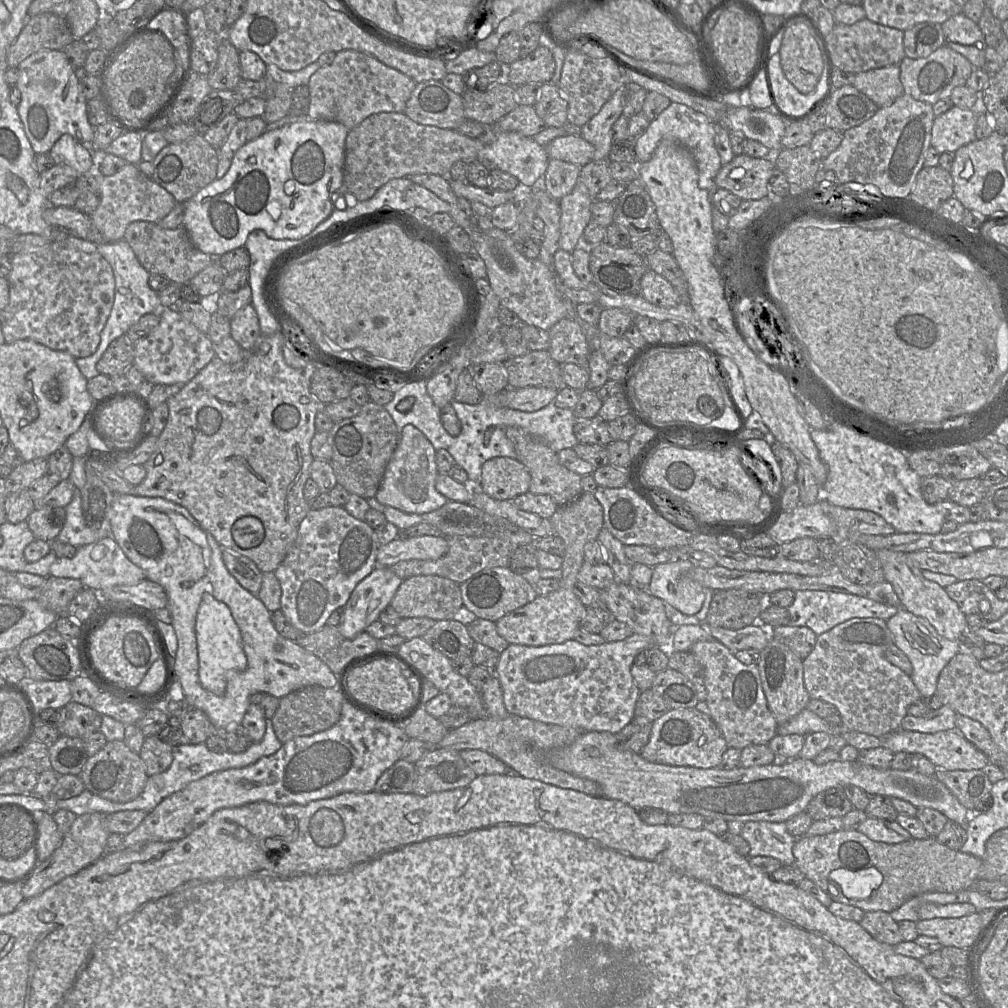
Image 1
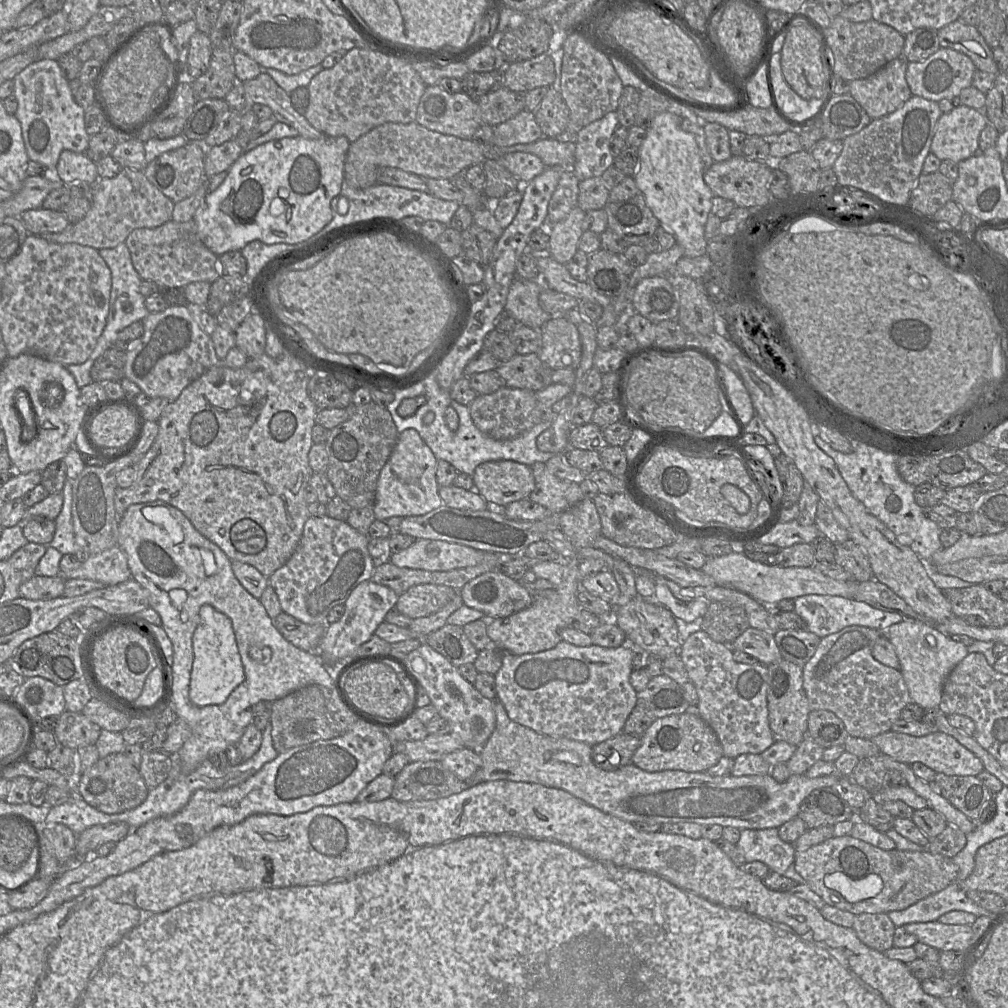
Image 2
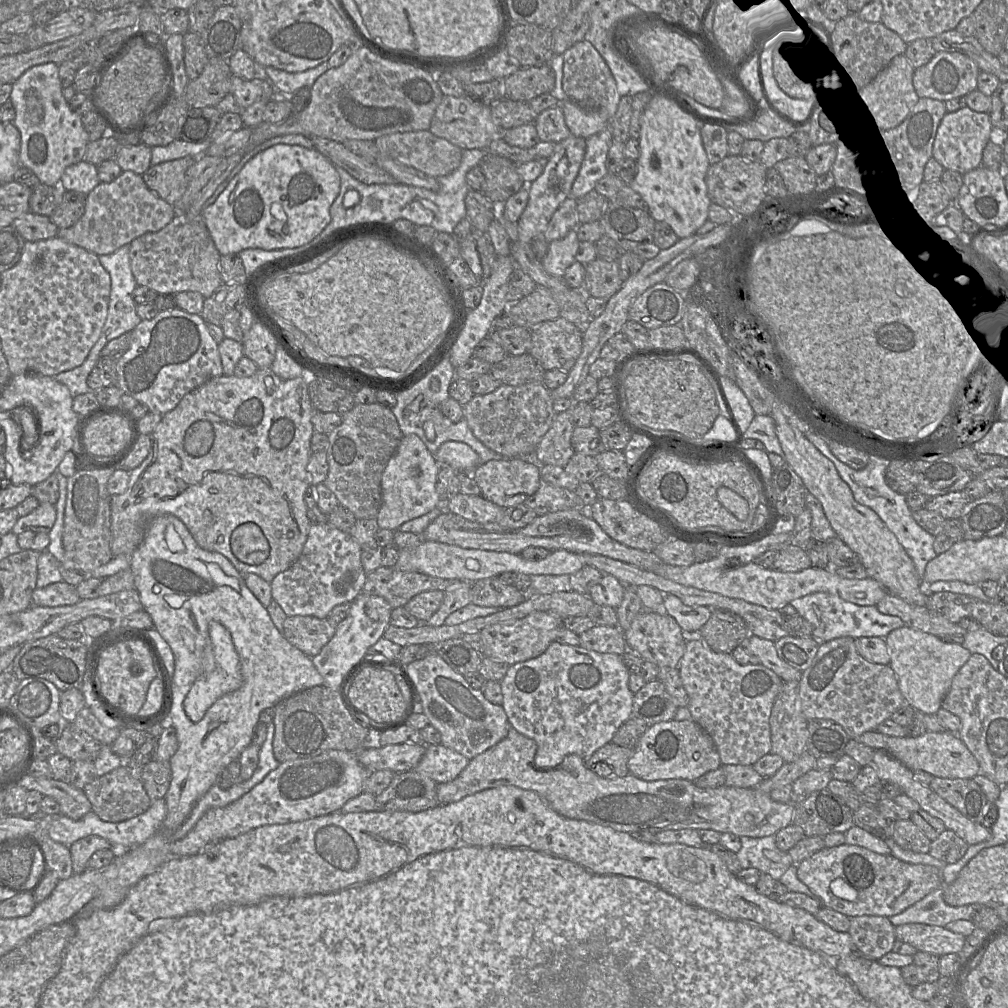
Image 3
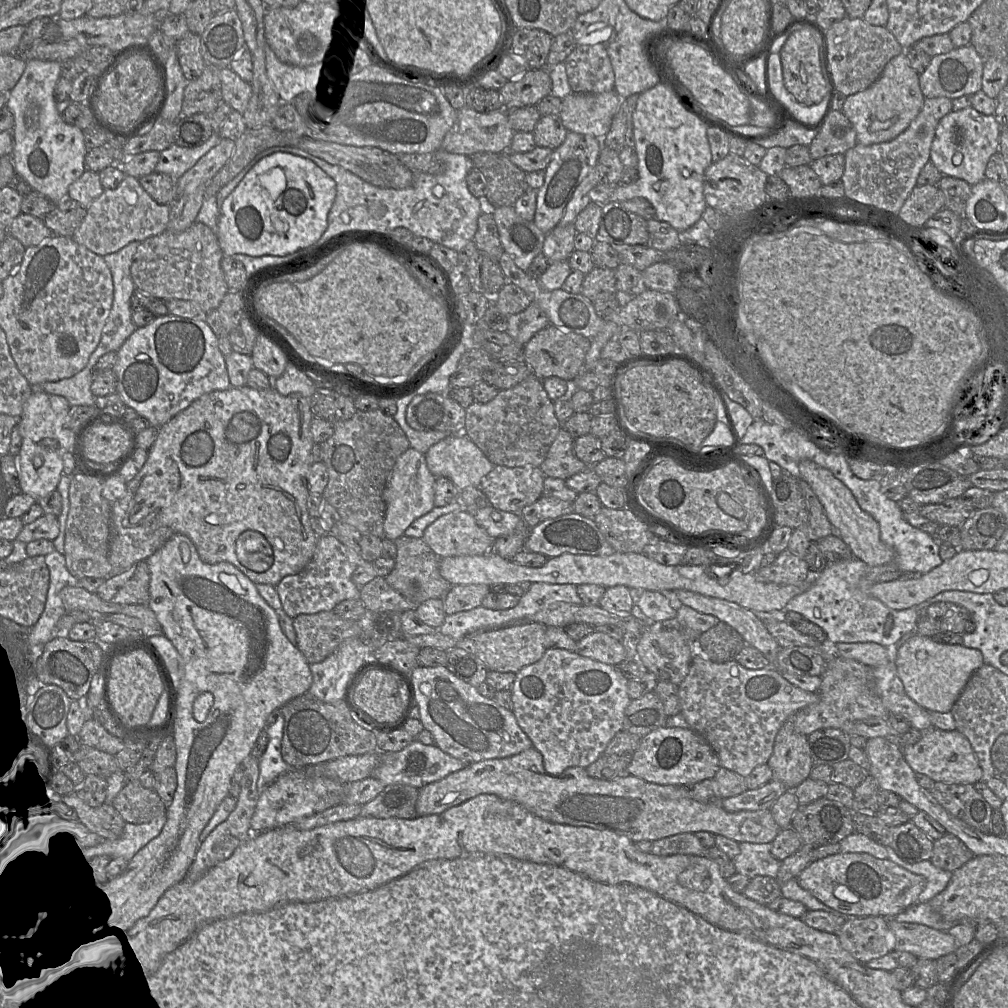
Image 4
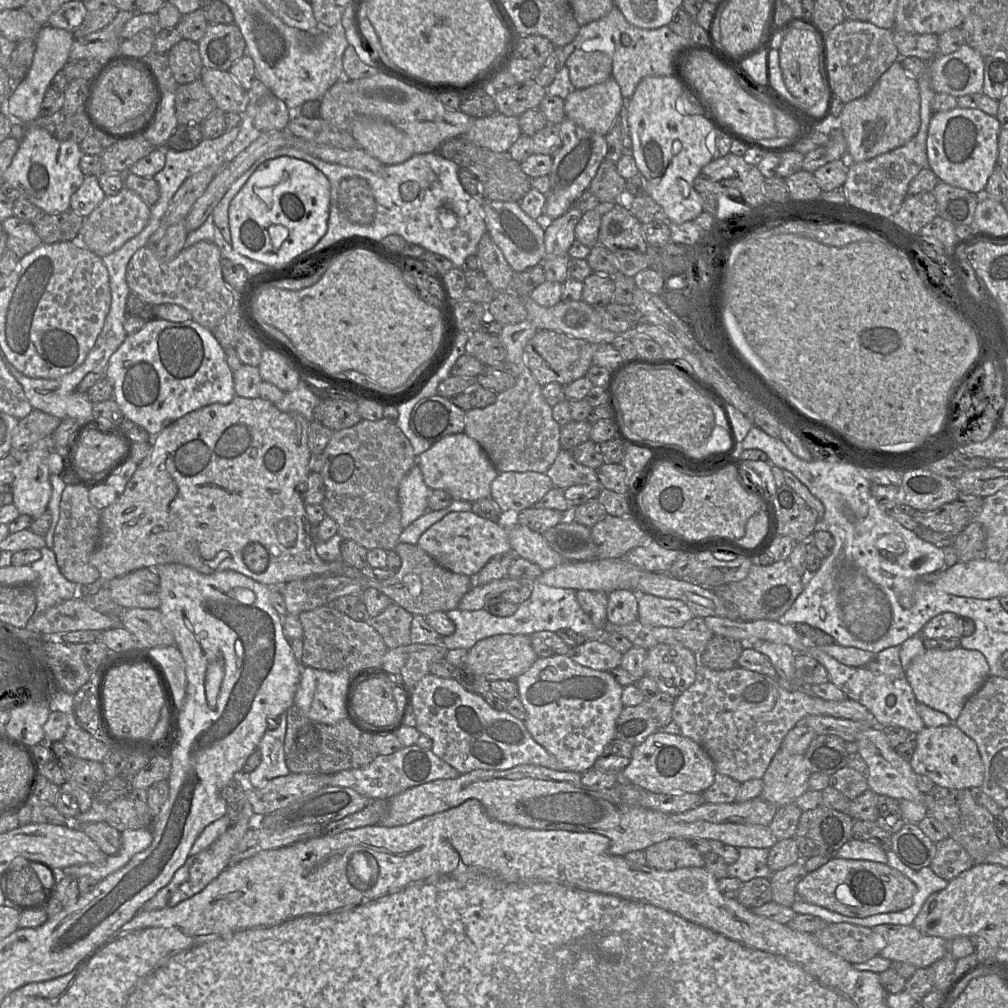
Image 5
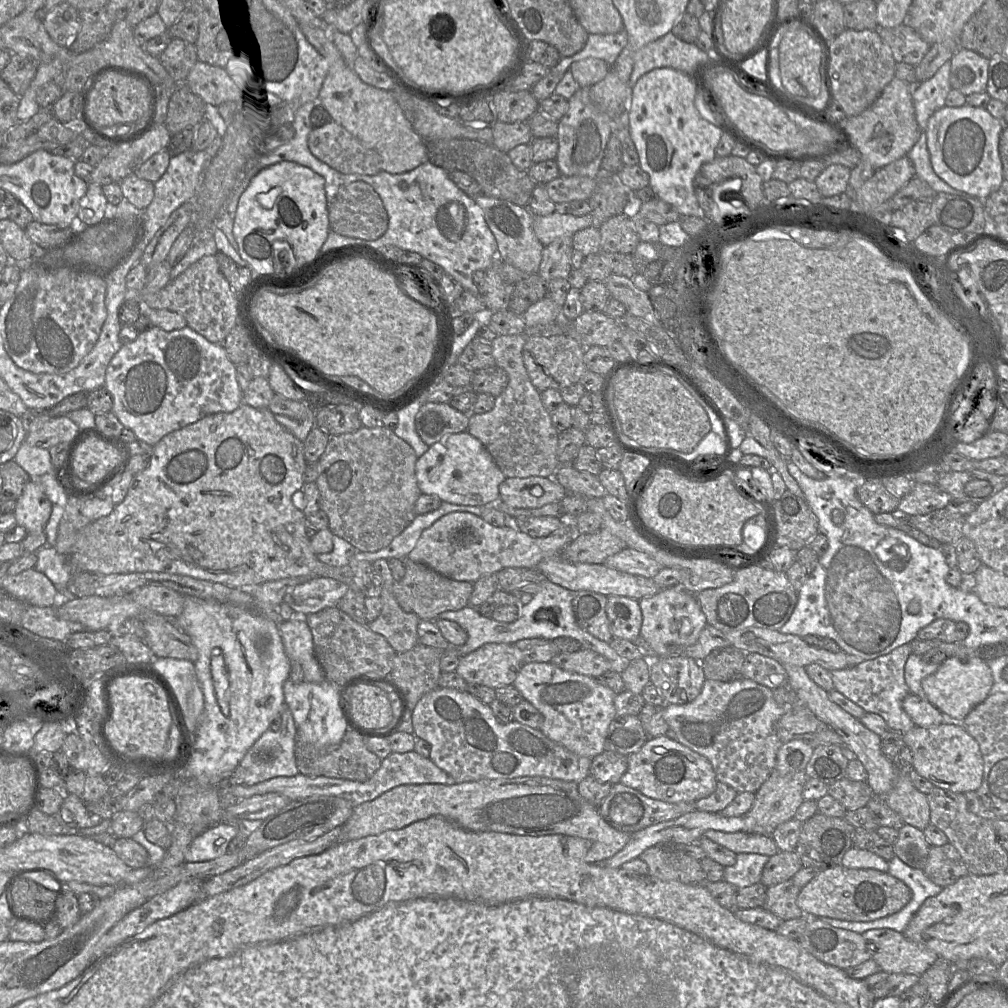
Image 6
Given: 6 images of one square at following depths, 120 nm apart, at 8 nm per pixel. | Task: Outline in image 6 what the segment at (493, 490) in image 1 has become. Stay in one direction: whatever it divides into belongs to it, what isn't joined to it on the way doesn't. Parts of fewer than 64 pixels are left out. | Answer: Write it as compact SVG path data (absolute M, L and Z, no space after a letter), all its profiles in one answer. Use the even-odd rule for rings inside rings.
M553 477L505 478L499 486L499 500L513 508L540 508L559 503L568 492Z

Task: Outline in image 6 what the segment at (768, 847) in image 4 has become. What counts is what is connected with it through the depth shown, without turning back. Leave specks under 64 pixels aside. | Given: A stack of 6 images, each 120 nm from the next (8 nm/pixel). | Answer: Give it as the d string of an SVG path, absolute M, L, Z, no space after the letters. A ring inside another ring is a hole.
M737 854L735 864L724 868L723 880L738 889L759 883L768 860L769 857L762 854Z

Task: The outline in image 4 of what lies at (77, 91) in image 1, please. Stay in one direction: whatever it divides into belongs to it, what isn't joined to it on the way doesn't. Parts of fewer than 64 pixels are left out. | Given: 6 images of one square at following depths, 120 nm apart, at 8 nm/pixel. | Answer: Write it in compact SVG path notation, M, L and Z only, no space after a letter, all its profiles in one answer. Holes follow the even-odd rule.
M30 59L16 85L8 95L6 106L14 116L12 152L14 168L33 190L40 192L56 205L68 197L69 186L86 170L87 148L83 130L66 123L57 110L54 88L61 77L61 62Z

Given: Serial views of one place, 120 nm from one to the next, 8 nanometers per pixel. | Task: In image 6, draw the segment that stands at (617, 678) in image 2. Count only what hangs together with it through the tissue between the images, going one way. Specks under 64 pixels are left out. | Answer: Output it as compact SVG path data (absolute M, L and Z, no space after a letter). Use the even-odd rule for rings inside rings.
M532 662L522 665L512 685L542 714L540 731L547 738L591 760L604 751L609 727L617 717L614 706L616 694L598 678L565 671L551 662Z

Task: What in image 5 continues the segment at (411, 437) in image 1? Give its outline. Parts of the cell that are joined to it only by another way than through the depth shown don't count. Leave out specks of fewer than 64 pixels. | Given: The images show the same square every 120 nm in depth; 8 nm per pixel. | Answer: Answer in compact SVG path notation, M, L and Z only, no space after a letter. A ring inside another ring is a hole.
M416 464L402 479L398 489L401 525L405 529L425 514L431 489L425 484L422 471Z

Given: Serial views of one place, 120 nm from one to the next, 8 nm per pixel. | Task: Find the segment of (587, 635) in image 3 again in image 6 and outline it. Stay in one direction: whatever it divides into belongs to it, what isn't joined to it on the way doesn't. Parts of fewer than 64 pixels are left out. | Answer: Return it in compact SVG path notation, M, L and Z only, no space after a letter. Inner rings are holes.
M581 649L572 653L558 653L550 662L565 671L593 678L599 678L611 671L608 660L589 649Z

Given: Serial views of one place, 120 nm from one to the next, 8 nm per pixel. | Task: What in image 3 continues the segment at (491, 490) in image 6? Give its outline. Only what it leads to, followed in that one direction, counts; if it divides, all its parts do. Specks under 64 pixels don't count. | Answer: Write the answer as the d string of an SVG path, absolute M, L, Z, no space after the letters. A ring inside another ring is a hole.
M457 441L444 442L436 452L440 465L448 465L458 473L471 473L479 465L478 454L467 444Z

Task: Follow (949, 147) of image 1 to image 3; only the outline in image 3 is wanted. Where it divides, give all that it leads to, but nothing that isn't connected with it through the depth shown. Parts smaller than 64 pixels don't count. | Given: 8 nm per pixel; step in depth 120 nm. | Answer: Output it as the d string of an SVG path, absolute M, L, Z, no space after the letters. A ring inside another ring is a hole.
M966 106L945 114L936 133L932 156L945 170L965 175L982 165L983 150L996 135L989 113L978 113Z

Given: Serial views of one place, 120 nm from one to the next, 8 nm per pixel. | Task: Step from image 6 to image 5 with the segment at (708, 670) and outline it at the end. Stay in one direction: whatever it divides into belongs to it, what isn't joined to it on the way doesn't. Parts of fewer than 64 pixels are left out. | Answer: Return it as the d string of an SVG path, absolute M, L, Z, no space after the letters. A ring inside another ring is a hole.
M713 635L700 654L700 662L712 670L729 670L738 666L738 659L743 650L740 641Z

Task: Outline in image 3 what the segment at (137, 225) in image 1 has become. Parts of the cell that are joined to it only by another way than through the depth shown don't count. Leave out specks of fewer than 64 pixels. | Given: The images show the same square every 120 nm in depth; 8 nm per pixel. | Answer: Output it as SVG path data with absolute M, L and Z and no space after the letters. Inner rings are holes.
M176 214L161 230L143 234L130 243L130 264L137 285L146 286L158 294L175 295L179 292L196 291L205 298L211 296L222 284L220 257L201 214Z

